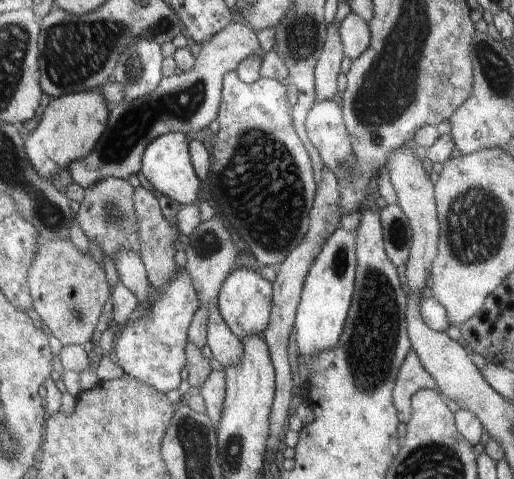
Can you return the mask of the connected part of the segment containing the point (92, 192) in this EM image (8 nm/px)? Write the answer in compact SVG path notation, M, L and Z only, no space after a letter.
M107 178L96 182L92 188L85 188L84 200L80 203L80 210L76 213L76 220L87 238L96 242L97 246L114 260L118 250L132 250L140 254L140 232L138 232L138 218L134 210L134 191L128 180Z

